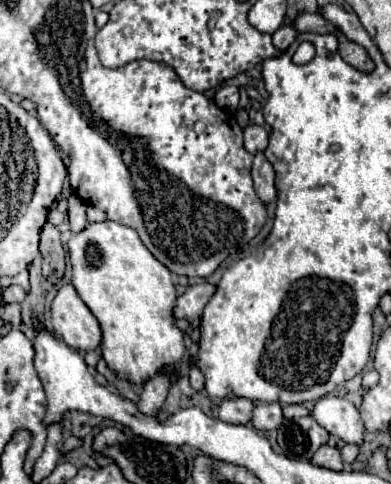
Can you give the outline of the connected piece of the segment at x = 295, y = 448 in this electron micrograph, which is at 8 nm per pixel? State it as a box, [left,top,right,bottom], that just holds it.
[278,418,330,460]

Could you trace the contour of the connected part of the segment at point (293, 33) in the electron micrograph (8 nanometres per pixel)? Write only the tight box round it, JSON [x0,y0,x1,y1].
[272,22,298,50]

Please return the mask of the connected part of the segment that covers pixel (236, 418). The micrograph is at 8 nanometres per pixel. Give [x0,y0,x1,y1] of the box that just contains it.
[212,398,254,424]

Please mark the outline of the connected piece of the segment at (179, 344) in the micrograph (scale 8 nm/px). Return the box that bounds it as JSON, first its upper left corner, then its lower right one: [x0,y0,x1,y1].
[68,220,184,384]

